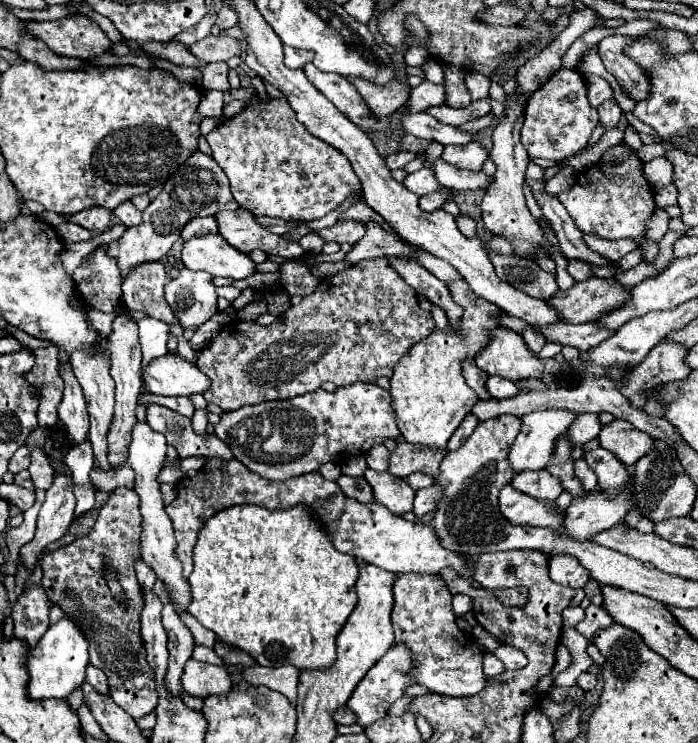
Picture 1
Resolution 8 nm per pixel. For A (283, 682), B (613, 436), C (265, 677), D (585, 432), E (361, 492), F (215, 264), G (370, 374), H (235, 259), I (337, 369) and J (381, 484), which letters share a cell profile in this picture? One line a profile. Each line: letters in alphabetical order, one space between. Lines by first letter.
A C
B
D
E
F H
G I
J

